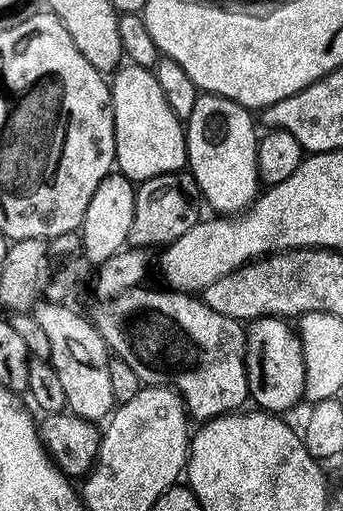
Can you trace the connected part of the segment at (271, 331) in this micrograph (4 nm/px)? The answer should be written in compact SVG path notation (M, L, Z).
M261 317L251 320L244 333L246 343L246 388L251 402L259 405L259 410L275 415L282 415L286 409L296 404L306 389L304 371L304 351L295 326L281 317Z

